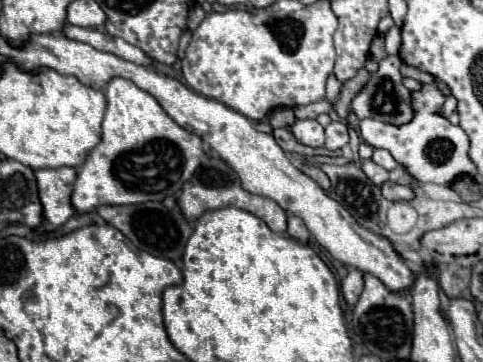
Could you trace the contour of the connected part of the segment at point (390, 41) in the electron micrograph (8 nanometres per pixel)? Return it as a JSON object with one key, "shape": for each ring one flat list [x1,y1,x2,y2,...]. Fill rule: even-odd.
{"shape":[[393,26,387,34,385,34,385,48,387,54,397,56,399,54,399,46,401,46,401,30,397,26]]}

